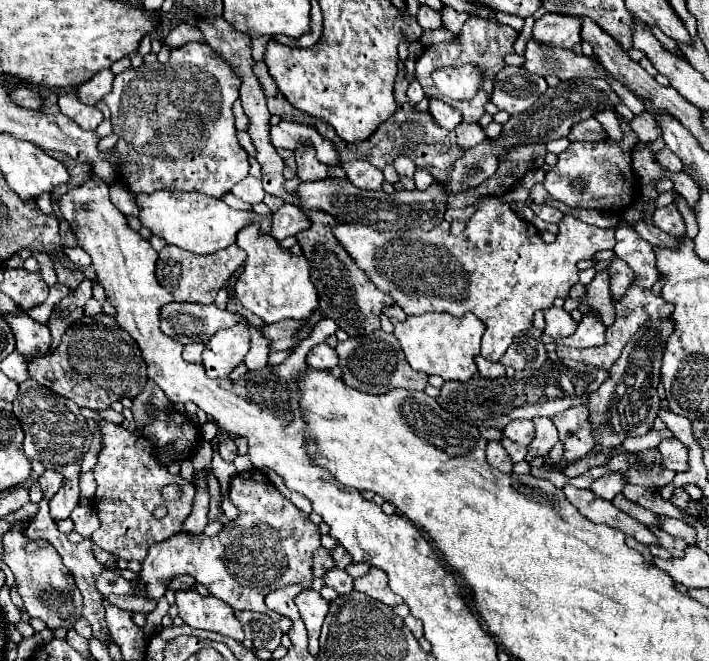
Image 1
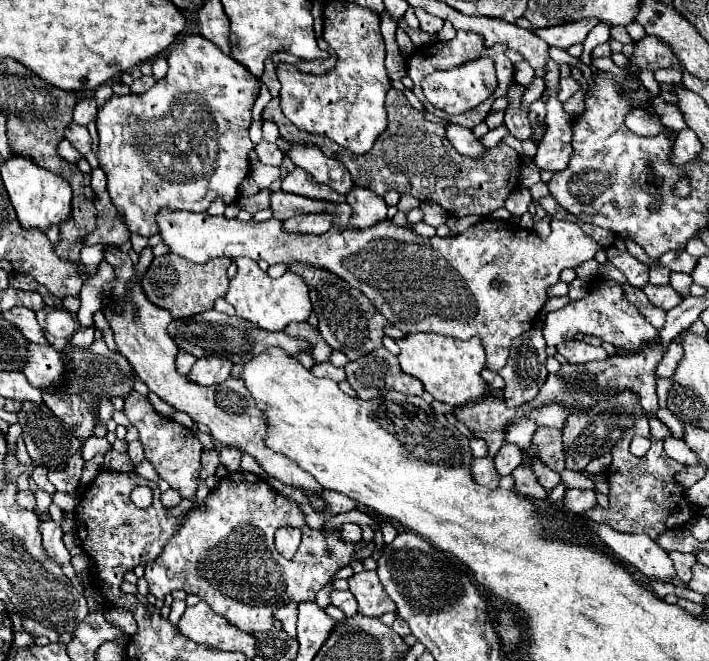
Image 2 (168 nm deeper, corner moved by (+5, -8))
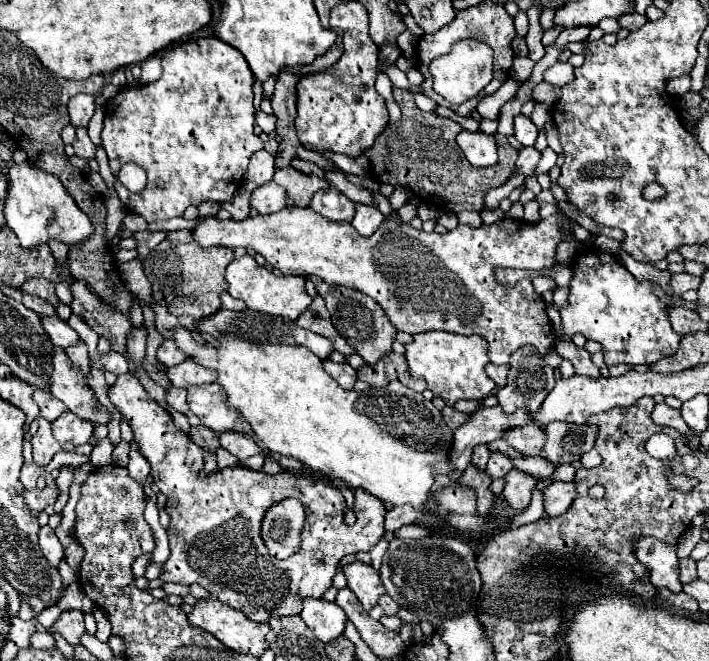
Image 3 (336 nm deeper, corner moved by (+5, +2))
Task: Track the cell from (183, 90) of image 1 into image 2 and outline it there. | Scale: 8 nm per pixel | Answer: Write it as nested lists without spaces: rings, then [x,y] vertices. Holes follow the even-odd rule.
[[[185,36],[181,38],[171,50],[169,50],[169,72],[165,78],[157,80],[157,84],[143,92],[143,94],[127,94],[127,96],[111,96],[97,114],[97,130],[99,130],[99,150],[97,150],[97,158],[99,158],[99,166],[101,170],[107,174],[107,192],[115,204],[115,208],[119,212],[123,212],[125,218],[125,226],[141,236],[153,236],[157,234],[157,224],[155,224],[155,214],[161,208],[173,208],[173,210],[189,210],[189,212],[205,212],[209,208],[209,204],[215,198],[223,198],[225,204],[231,204],[237,200],[239,196],[239,184],[243,182],[243,178],[249,174],[249,150],[255,146],[249,140],[249,124],[251,124],[251,104],[255,94],[259,92],[259,80],[239,62],[235,62],[235,58],[223,54],[219,50],[219,46],[215,46],[211,40],[203,38],[203,36]]]

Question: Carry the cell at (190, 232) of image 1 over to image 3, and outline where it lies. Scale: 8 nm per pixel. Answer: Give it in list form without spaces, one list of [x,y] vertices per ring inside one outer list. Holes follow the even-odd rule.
[[[283,208],[275,214],[255,216],[241,222],[235,220],[217,220],[201,218],[199,226],[193,230],[195,242],[203,248],[211,246],[227,246],[227,248],[245,248],[261,254],[275,270],[281,274],[293,276],[317,276],[327,284],[355,288],[363,294],[375,298],[391,324],[399,332],[419,334],[429,330],[443,330],[451,334],[477,334],[483,336],[489,344],[489,358],[493,364],[509,364],[513,352],[531,344],[539,350],[539,354],[547,356],[555,350],[557,338],[551,326],[551,320],[545,312],[543,298],[533,290],[529,278],[519,280],[515,286],[505,286],[495,278],[495,268],[521,268],[521,270],[543,270],[555,262],[555,248],[563,238],[563,230],[569,232],[569,218],[563,218],[559,224],[557,214],[533,224],[517,222],[517,220],[499,220],[491,226],[469,228],[459,224],[455,230],[447,234],[427,234],[423,230],[415,230],[409,224],[403,224],[395,218],[385,218],[381,228],[371,238],[363,238],[355,232],[349,222],[331,222],[311,208]]]

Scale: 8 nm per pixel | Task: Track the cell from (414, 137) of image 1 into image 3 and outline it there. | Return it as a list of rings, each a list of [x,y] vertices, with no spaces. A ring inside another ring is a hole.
[[[393,88],[393,98],[399,108],[405,110],[405,114],[395,124],[389,124],[379,134],[373,148],[365,152],[371,160],[373,178],[393,186],[407,186],[419,200],[445,212],[457,214],[461,210],[483,210],[483,196],[491,188],[505,184],[505,180],[513,174],[517,150],[507,142],[505,136],[497,134],[499,162],[493,168],[475,168],[467,162],[455,142],[455,136],[462,130],[457,122],[433,112],[421,112],[415,106],[415,98],[409,90]]]

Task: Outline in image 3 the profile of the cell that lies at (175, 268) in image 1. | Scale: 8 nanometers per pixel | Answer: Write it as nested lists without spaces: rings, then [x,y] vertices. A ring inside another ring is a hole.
[[[163,240],[161,244],[157,244],[149,256],[143,262],[145,268],[145,276],[149,278],[149,282],[153,284],[153,290],[159,290],[163,294],[175,292],[181,296],[179,302],[175,302],[169,312],[181,316],[181,314],[189,314],[195,320],[201,318],[209,318],[213,314],[217,314],[221,310],[221,300],[219,296],[227,290],[227,280],[225,280],[225,268],[229,262],[233,262],[235,254],[231,248],[199,248],[199,244],[189,242],[177,242],[177,240]]]

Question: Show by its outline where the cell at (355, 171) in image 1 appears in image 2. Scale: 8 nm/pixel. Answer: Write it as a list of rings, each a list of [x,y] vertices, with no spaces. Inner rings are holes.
[[[355,186],[355,190],[351,190],[351,194],[347,194],[347,202],[353,208],[351,226],[355,230],[369,228],[387,218],[385,200],[381,196],[375,196],[375,192],[371,192],[363,186]]]

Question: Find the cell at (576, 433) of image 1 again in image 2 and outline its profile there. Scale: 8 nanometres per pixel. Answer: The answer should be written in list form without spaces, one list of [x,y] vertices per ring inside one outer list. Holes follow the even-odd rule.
[[[545,426],[543,430],[537,430],[533,436],[533,442],[539,448],[539,458],[543,464],[547,464],[553,472],[565,470],[565,454],[563,454],[563,432]]]

